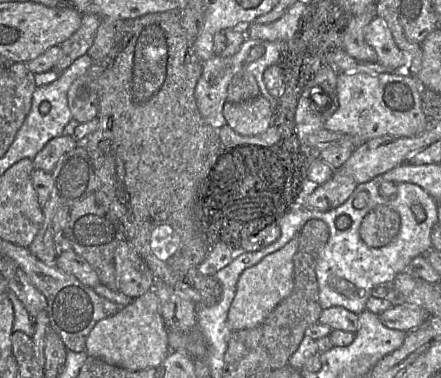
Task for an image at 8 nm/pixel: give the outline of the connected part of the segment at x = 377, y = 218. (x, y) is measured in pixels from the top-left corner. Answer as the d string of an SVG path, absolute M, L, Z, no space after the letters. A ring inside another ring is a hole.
M378 205L364 216L359 227L361 240L369 248L392 243L400 231L400 215L386 205Z

